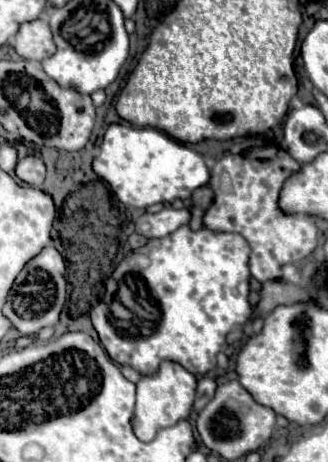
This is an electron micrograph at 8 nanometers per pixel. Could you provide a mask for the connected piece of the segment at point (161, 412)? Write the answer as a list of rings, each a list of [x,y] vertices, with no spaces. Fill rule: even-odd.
[[[163,362],[157,374],[143,376],[137,382],[137,402],[135,402],[135,414],[131,418],[135,436],[141,442],[151,442],[151,438],[155,438],[155,434],[161,428],[173,426],[179,420],[189,420],[195,400],[195,388],[197,388],[197,378],[175,362]]]

